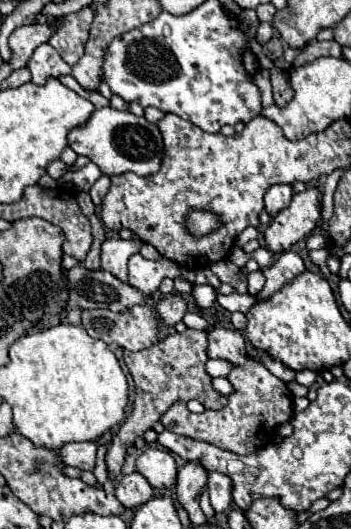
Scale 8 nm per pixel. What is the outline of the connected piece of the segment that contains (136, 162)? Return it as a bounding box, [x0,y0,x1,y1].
[68,107,164,177]

